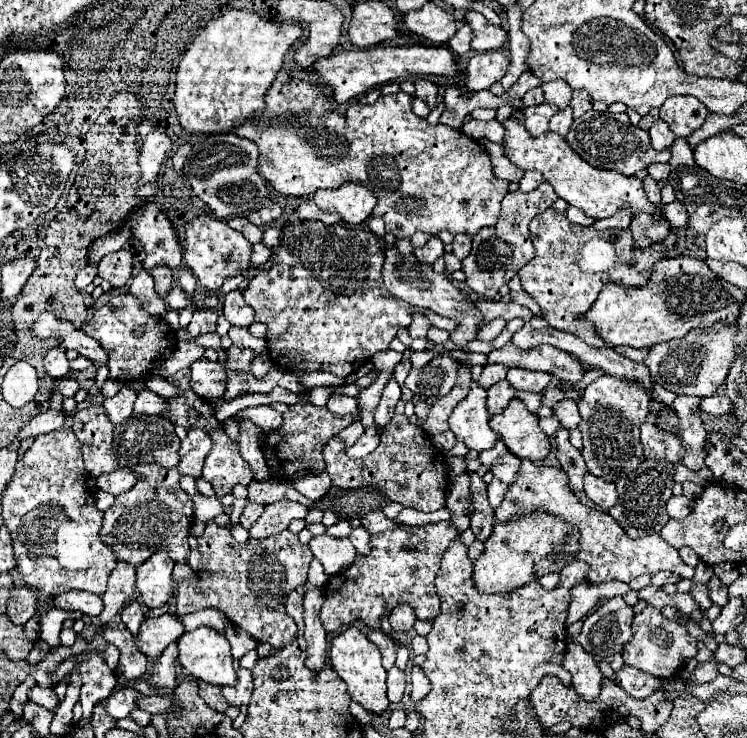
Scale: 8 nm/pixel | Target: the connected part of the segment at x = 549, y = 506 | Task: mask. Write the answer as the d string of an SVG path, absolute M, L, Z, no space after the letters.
M522 461L518 469L518 477L512 485L508 485L504 501L498 505L494 511L494 521L504 523L504 521L516 521L524 515L532 515L534 511L546 511L550 515L560 517L562 521L568 521L570 525L576 525L580 531L580 541L578 541L578 551L574 555L576 561L584 561L590 571L586 577L588 585L600 585L606 581L624 581L630 583L634 577L644 575L644 573L658 573L658 571L672 571L680 575L682 579L692 579L694 569L688 567L678 551L666 543L658 533L640 537L640 539L630 539L626 531L602 509L596 507L586 507L578 501L578 497L572 493L568 485L568 475L562 469L556 467L544 467L544 465L534 465L532 461Z

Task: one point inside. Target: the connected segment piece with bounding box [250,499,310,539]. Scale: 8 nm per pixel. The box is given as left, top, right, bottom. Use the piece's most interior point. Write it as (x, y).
(277, 516)

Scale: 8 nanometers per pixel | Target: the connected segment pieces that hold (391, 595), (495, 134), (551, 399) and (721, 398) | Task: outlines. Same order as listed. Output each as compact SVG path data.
M438 521L438 523L426 523L422 527L394 527L388 531L382 531L378 535L370 537L370 553L368 555L356 555L356 561L344 571L334 575L326 587L324 587L324 605L320 611L322 625L328 633L334 633L338 629L350 627L354 621L364 621L372 629L380 629L382 619L392 613L396 605L410 605L416 613L418 619L422 621L432 621L440 613L440 597L436 595L434 587L434 577L440 569L440 559L444 551L448 549L450 541L458 537L458 529L450 521Z
M472 119L472 121L464 123L462 133L468 135L468 137L474 137L474 141L488 139L488 141L500 143L502 135L504 135L504 129L502 129L502 125L496 119L492 119L492 121L474 121Z
M548 385L548 389L544 389L542 405L554 407L556 401L562 401L562 399L566 399L566 397L568 397L568 395L566 395L566 391L564 391L562 387L558 387L558 385Z
M724 385L712 395L712 397L704 397L700 403L700 409L708 415L724 415L730 411L730 401L728 395L724 391Z

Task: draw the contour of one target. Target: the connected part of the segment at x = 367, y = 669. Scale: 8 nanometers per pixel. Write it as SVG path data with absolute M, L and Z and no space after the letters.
M350 627L338 637L334 637L332 647L330 647L330 661L336 673L346 681L348 695L352 697L352 701L360 703L368 713L374 713L374 715L382 715L386 711L388 707L386 669L382 667L382 657L380 657L378 647L362 631L358 631L356 627Z

